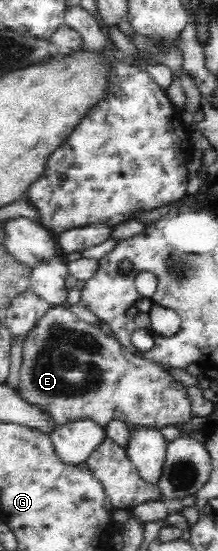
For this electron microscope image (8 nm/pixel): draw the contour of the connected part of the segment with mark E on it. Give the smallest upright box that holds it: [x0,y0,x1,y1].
[19,307,194,431]

